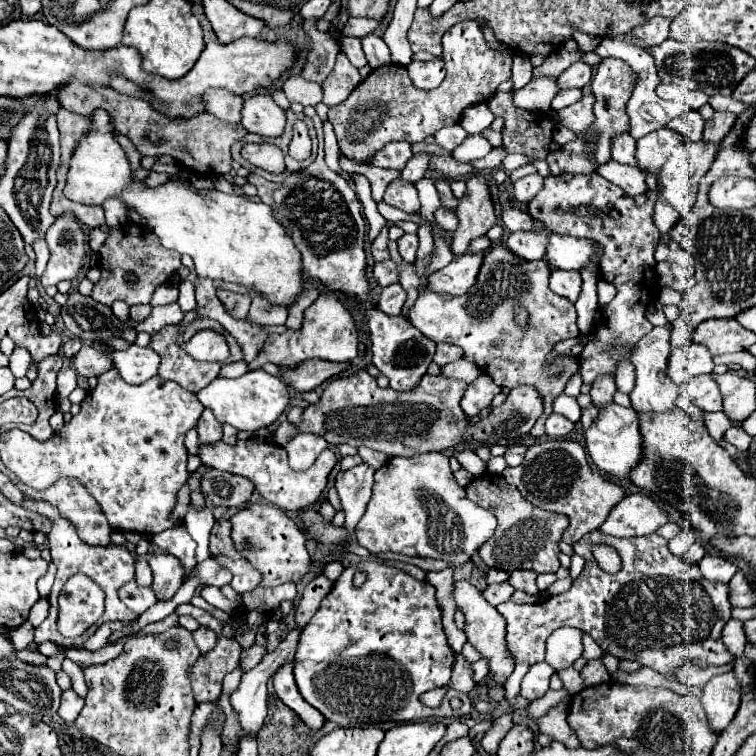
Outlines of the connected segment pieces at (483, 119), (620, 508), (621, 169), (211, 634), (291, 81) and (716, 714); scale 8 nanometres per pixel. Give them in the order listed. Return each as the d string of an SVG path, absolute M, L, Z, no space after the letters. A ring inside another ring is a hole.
M480 102L480 104L474 104L474 106L470 106L470 108L464 110L460 126L468 134L480 134L484 128L488 128L494 122L494 118L496 116L488 108L488 102Z
M638 492L624 496L624 500L614 506L610 516L602 524L602 532L618 538L646 536L656 532L666 522L668 514L650 496Z
M610 160L606 166L598 168L598 174L604 176L608 182L624 188L624 192L628 196L638 196L638 194L646 194L648 186L646 186L646 176L640 168L636 166L626 166L626 164L618 164L614 160Z
M200 626L192 636L194 636L194 640L198 642L198 648L202 650L202 654L204 654L204 652L210 652L210 650L216 646L216 642L218 642L216 632L210 630L210 628L206 628L206 626Z
M288 78L284 82L284 94L290 102L298 102L302 106L316 106L322 96L320 84L308 82L304 78Z
M734 670L714 676L704 686L704 696L700 698L714 732L722 732L734 714L738 712L742 698L742 686L734 674Z

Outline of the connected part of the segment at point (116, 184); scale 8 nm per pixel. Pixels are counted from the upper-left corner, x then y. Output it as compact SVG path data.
M96 110L92 126L70 160L64 188L70 200L102 206L110 196L122 198L126 206L136 208L148 220L148 228L154 230L162 246L192 256L198 278L250 286L272 306L290 306L302 294L302 256L270 206L218 190L194 190L190 184L172 180L158 188L146 188L132 180L130 164L112 136L110 116Z

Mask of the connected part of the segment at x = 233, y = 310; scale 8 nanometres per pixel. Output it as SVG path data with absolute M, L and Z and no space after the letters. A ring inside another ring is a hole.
M218 290L218 298L224 304L224 308L228 310L228 314L232 314L234 318L246 318L248 308L250 308L250 296Z

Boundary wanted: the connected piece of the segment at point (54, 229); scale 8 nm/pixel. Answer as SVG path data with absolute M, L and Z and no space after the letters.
M64 214L46 232L46 242L50 248L50 260L40 284L48 288L62 280L74 280L80 276L86 260L86 240L82 226Z

